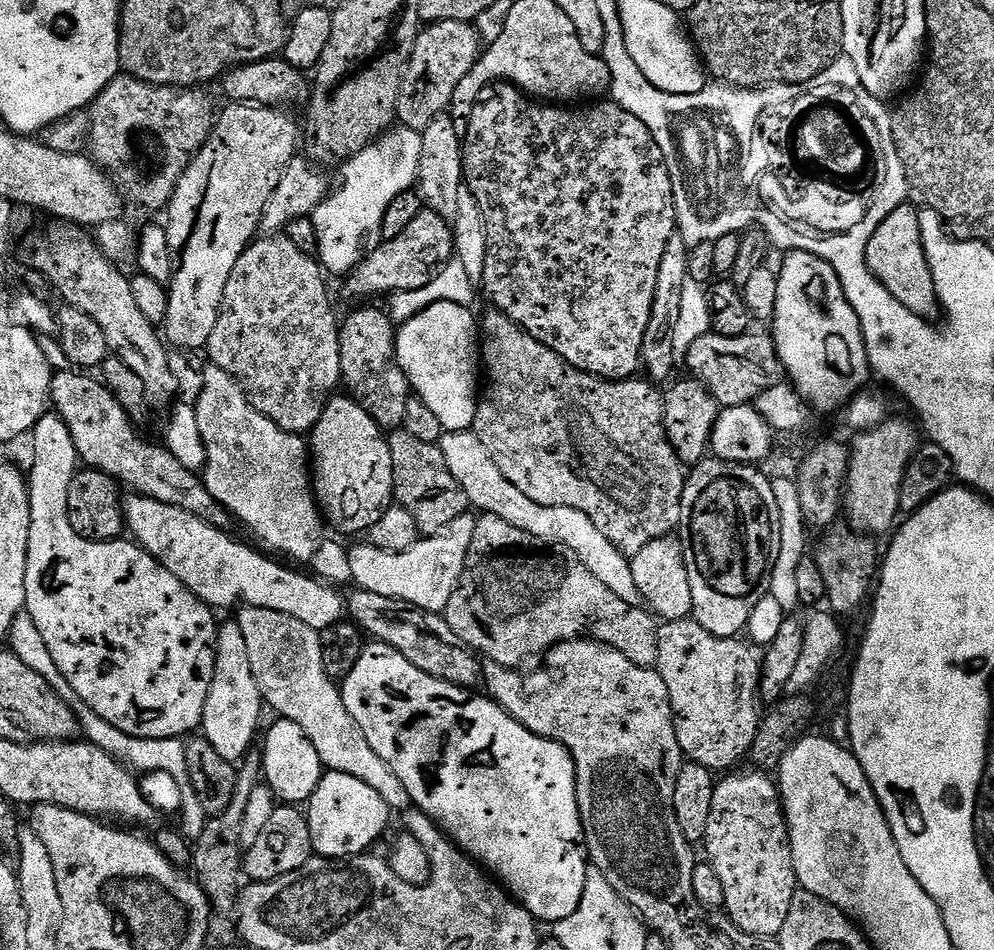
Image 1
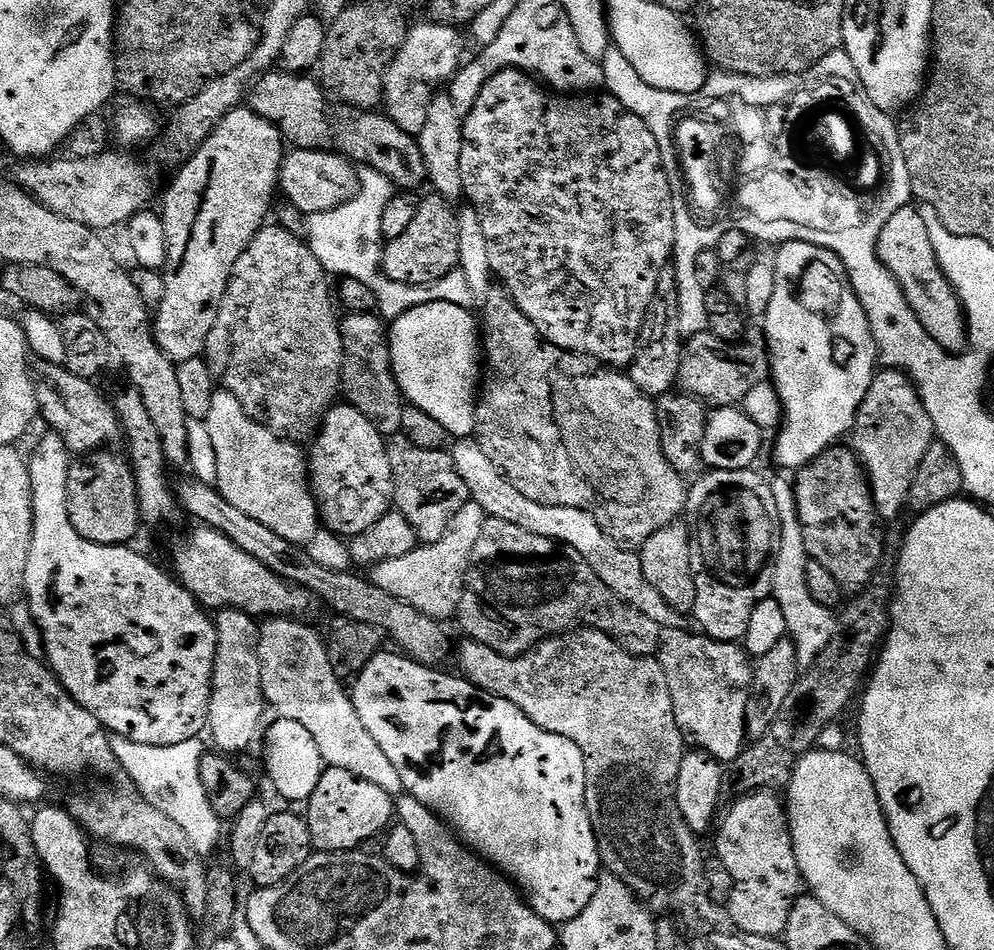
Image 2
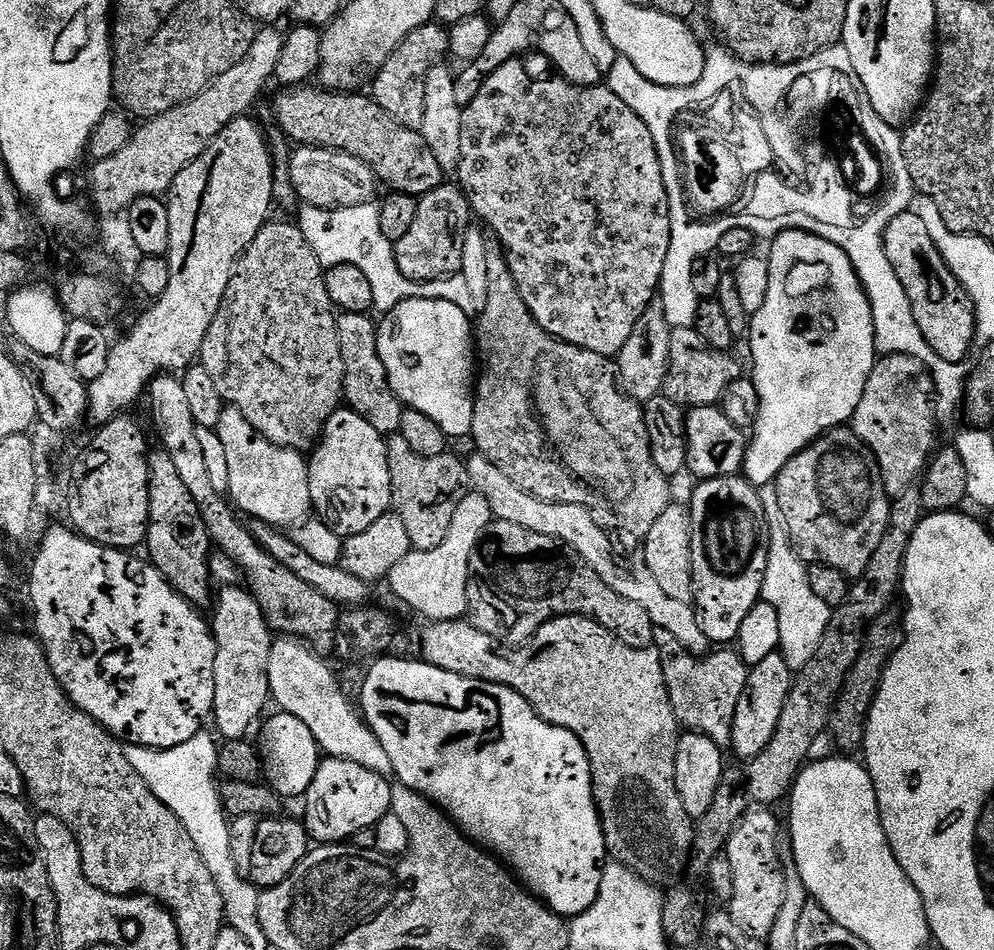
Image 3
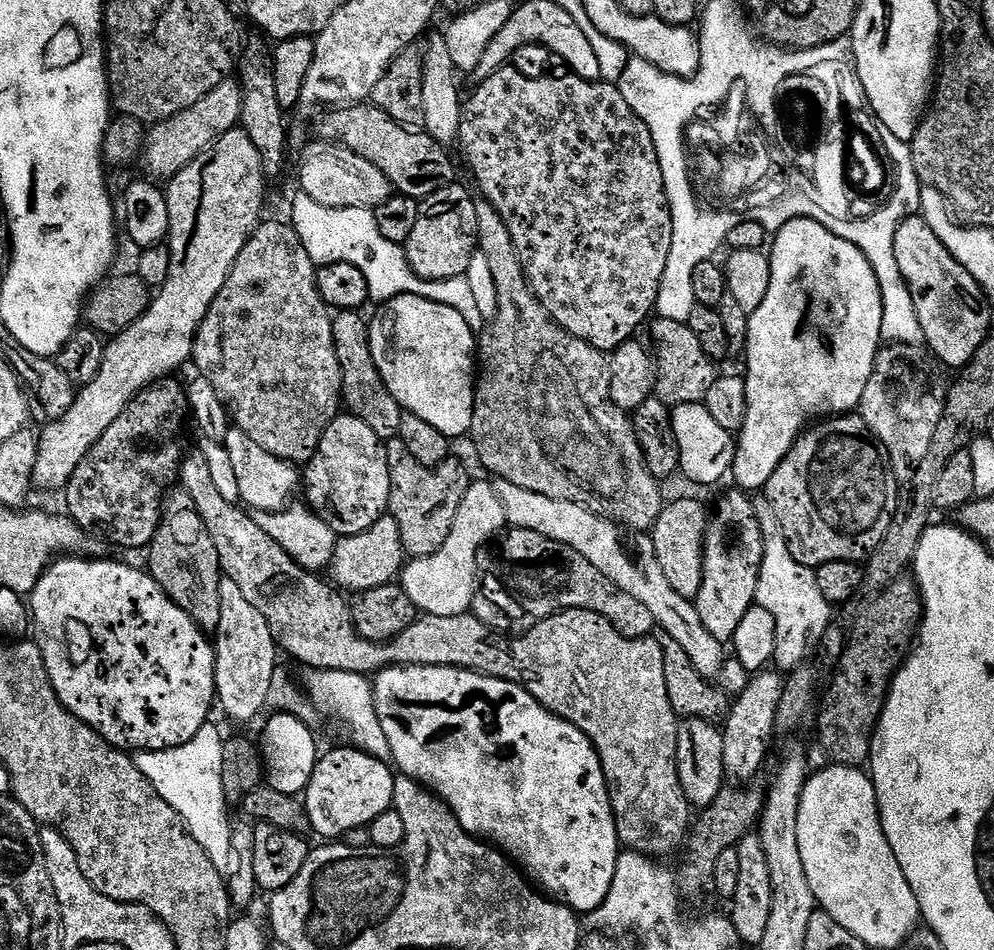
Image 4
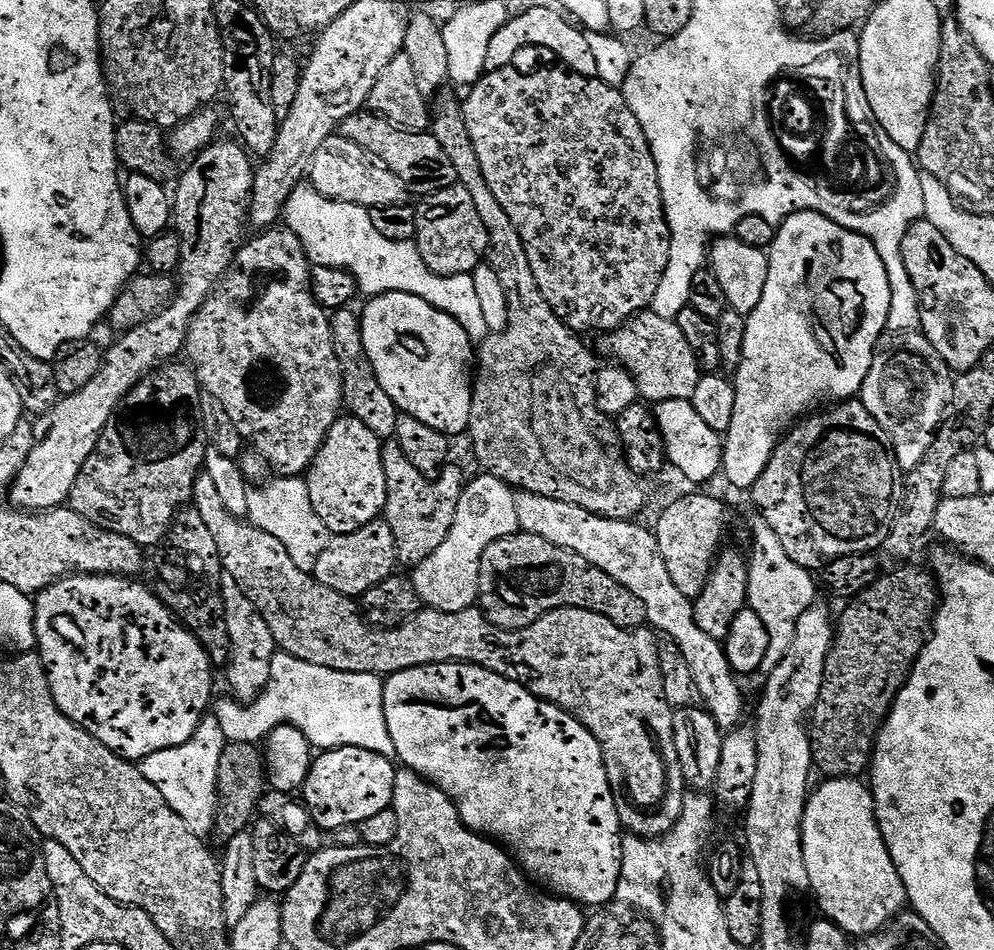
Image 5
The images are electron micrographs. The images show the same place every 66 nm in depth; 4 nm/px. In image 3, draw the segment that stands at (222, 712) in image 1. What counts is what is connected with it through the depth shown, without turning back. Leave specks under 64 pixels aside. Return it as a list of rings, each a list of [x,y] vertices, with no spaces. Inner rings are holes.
[[[236,586],[221,587],[214,600],[216,613],[210,616],[212,637],[216,643],[212,716],[216,720],[215,731],[221,737],[224,735],[225,741],[245,739],[252,723],[254,728],[265,715],[264,707],[270,704],[268,663],[274,633],[251,592],[239,592],[238,589]]]

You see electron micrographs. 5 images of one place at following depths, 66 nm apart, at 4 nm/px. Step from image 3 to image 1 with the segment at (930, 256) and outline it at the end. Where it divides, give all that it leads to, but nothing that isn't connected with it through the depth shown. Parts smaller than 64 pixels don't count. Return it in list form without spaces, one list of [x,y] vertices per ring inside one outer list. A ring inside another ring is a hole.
[[[905,202],[895,208],[882,222],[882,226],[874,230],[866,246],[866,262],[874,278],[878,278],[878,282],[882,282],[882,286],[886,286],[886,290],[890,290],[890,294],[894,294],[894,298],[906,306],[906,310],[932,318],[935,312],[941,311],[941,306],[936,296],[926,250],[923,249],[919,216],[918,208],[912,202]]]

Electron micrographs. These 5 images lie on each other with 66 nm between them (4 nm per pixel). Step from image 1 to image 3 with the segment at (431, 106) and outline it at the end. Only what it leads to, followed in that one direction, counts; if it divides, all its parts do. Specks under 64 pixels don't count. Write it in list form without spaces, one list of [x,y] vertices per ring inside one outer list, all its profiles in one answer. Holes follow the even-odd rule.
[[[433,22],[414,30],[397,46],[394,54],[390,54],[390,58],[386,58],[386,62],[381,64],[375,73],[375,76],[377,75],[376,81],[373,82],[372,89],[370,89],[372,99],[378,102],[378,106],[382,106],[382,110],[386,110],[386,114],[390,114],[390,118],[394,118],[394,122],[418,130],[422,126],[422,118],[426,114],[426,78],[428,72],[431,68],[437,67],[443,61],[440,59],[444,55],[447,57],[449,52],[449,33],[439,23]]]

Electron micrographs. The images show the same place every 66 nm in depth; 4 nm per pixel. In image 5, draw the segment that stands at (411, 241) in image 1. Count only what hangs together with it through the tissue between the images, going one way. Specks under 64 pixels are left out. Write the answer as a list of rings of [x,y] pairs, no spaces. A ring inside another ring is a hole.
[[[460,183],[446,190],[438,190],[432,196],[425,196],[415,205],[416,238],[415,245],[432,272],[439,276],[467,276],[485,263],[488,254],[488,231],[482,226],[482,217],[478,214],[478,206],[474,206],[474,194],[466,190]]]

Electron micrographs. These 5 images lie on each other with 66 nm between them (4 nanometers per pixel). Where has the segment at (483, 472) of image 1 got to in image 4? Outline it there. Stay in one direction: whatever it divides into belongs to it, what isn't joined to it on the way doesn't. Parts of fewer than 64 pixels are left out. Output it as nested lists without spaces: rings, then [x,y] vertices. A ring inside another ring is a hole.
[[[497,479],[494,487],[511,527],[534,530],[534,534],[542,534],[554,542],[562,542],[578,550],[578,554],[582,554],[582,558],[586,558],[590,566],[598,566],[598,570],[602,570],[602,574],[606,574],[606,578],[610,578],[614,586],[626,590],[626,594],[634,594],[638,602],[643,602],[649,608],[650,614],[654,614],[656,619],[656,628],[670,634],[670,638],[674,638],[674,642],[678,642],[678,646],[686,650],[686,658],[690,658],[698,674],[716,678],[723,670],[725,645],[718,638],[714,638],[714,634],[710,634],[706,626],[702,626],[702,618],[698,618],[695,603],[682,598],[682,594],[678,594],[678,590],[670,586],[666,574],[662,574],[662,566],[658,566],[658,556],[654,554],[651,535],[636,534],[631,537],[631,556],[620,537],[621,529],[588,508],[583,508],[581,504],[546,498],[542,494],[534,494],[534,490],[514,486],[502,479]]]

